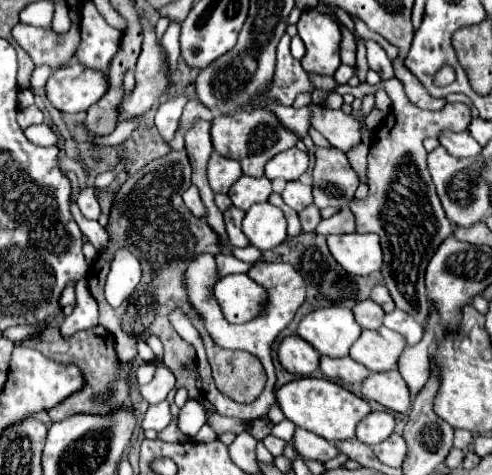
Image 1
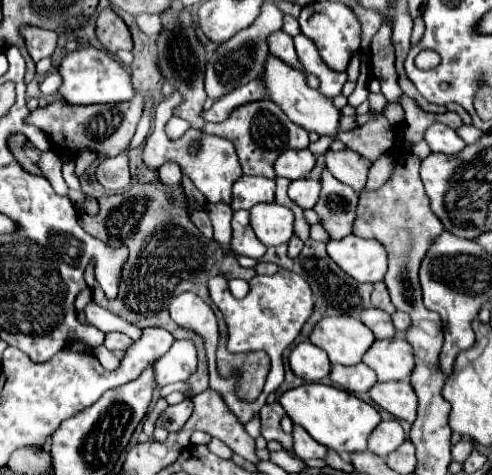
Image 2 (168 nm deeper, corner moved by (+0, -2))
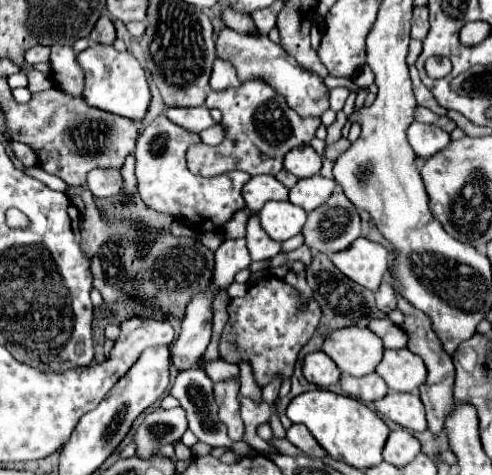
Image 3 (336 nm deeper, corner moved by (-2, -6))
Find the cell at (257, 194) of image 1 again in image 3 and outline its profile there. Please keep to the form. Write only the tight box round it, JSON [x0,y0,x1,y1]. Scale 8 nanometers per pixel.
[242,176,288,212]

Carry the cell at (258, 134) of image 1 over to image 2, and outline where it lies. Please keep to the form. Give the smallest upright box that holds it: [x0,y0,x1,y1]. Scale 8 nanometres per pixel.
[202,100,308,178]

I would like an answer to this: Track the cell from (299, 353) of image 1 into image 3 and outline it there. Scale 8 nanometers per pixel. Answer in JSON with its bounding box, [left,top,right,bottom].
[302,352,340,388]

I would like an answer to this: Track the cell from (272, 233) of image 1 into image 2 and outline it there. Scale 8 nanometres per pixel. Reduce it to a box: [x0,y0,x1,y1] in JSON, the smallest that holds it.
[250,202,294,246]

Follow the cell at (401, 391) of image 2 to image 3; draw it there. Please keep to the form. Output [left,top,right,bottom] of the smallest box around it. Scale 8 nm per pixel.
[374,392,426,432]

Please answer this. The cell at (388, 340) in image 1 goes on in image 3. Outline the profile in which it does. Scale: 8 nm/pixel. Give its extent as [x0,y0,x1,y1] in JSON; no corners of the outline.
[376,348,426,392]

